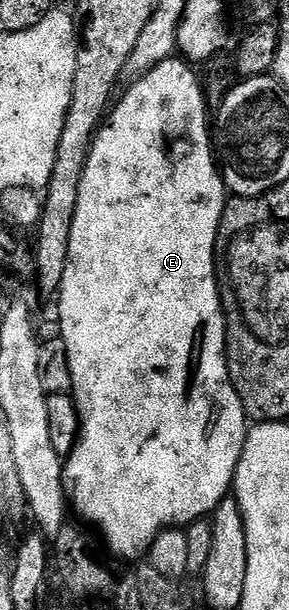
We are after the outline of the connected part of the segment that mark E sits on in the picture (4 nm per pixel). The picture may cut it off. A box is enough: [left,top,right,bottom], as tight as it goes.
[56,57,248,559]

